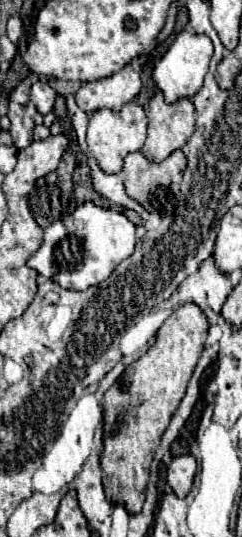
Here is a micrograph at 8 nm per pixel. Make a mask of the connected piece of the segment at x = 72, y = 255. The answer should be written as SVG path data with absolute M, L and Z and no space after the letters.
M87 201L79 205L71 215L45 229L43 243L39 251L31 255L27 265L39 275L57 281L65 289L85 291L91 285L103 283L115 271L115 267L133 253L135 245L135 225L123 213L103 209Z

